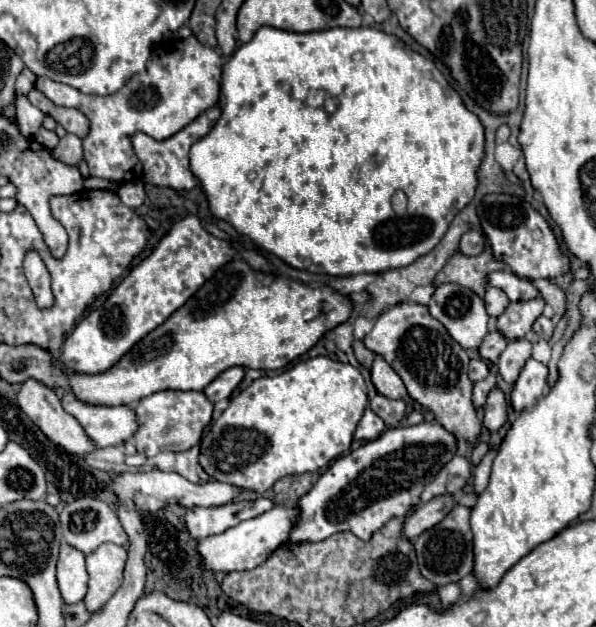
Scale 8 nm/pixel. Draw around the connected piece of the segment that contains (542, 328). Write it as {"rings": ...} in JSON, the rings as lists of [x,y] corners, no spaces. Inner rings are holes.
{"rings":[[[539,317],[533,325],[533,339],[535,341],[549,341],[553,337],[553,329],[555,329],[555,321],[553,319],[547,319],[547,317]]]}

